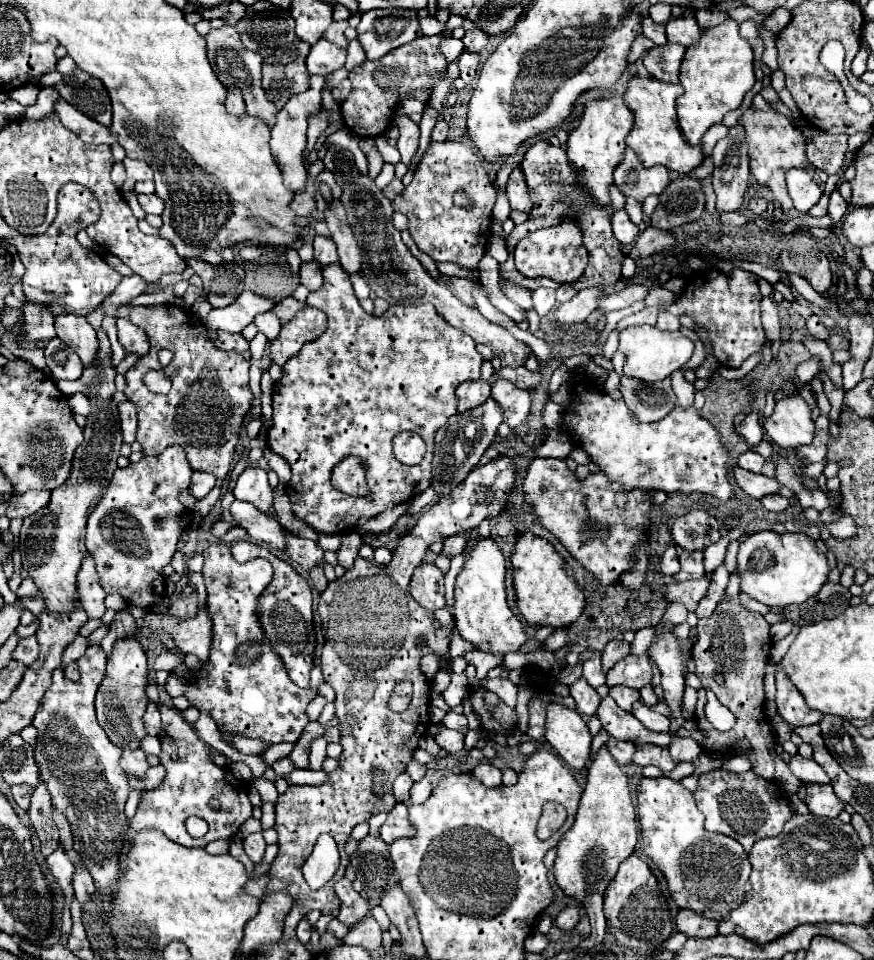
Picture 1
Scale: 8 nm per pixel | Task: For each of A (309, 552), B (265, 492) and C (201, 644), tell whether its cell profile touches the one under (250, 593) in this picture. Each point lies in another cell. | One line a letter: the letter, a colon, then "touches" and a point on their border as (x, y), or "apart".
A: apart
B: apart
C: touches (212, 634)

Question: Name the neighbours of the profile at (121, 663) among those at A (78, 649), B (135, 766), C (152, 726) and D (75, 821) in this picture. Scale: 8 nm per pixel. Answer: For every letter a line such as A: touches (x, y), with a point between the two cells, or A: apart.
A: apart
B: touches (131, 750)
C: touches (144, 719)
D: touches (95, 710)

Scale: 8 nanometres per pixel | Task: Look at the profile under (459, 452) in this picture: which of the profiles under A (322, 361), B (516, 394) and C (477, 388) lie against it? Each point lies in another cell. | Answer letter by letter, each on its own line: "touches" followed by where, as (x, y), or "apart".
A: touches (434, 446)
B: touches (500, 406)
C: touches (474, 407)

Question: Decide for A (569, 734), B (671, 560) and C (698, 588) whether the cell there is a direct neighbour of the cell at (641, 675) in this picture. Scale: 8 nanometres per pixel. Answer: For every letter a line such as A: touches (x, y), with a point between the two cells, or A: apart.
A: apart
B: apart
C: apart

